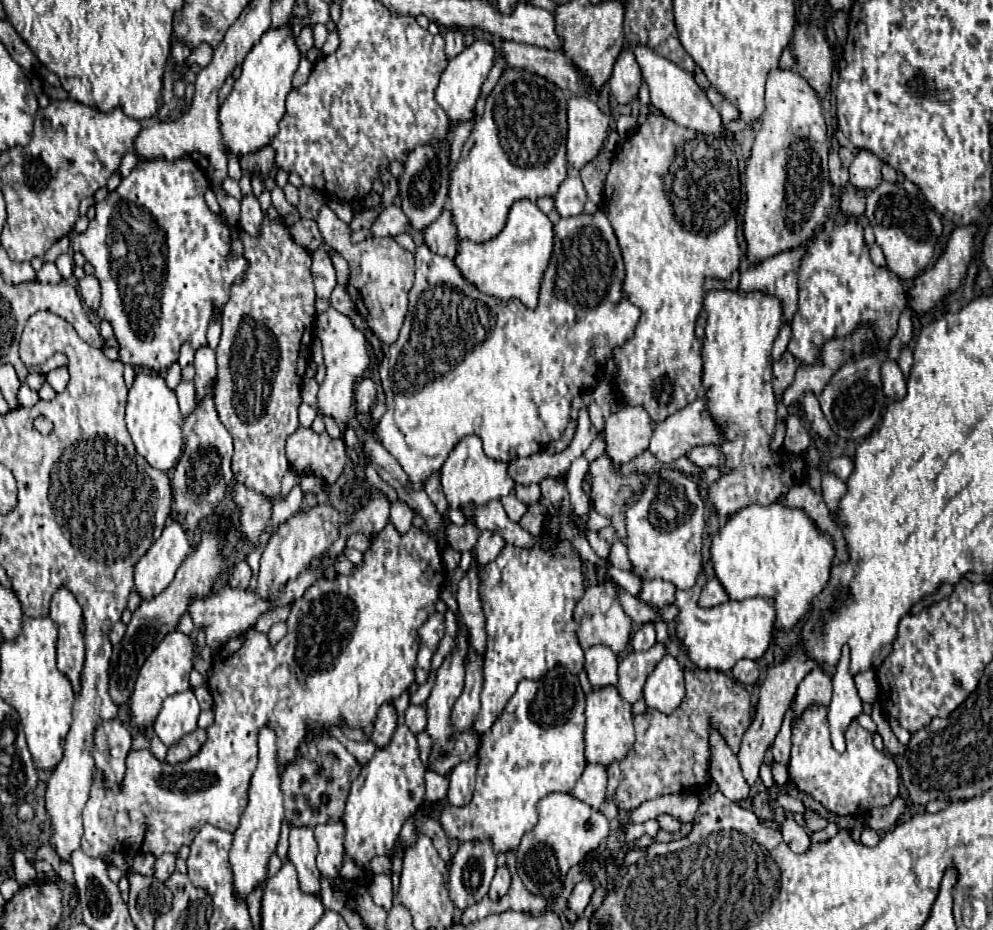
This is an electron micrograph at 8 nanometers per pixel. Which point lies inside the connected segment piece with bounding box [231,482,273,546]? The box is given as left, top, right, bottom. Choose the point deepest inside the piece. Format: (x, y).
(254, 509)

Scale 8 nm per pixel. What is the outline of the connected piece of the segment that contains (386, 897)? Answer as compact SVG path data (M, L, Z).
M375 874L375 890L373 890L373 902L381 906L383 910L389 910L393 906L393 890L391 890L391 876Z

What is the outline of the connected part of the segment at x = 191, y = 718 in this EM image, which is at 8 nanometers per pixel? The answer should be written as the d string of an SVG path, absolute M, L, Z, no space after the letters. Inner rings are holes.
M189 688L183 694L173 694L163 702L163 708L155 718L153 728L155 734L165 742L165 746L171 746L197 728L197 718L199 702Z

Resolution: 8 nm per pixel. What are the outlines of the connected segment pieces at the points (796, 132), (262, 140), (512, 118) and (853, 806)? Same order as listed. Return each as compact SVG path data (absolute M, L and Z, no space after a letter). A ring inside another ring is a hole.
M783 68L771 70L765 90L765 112L761 116L759 132L745 172L747 202L745 202L743 232L747 240L747 256L751 262L763 262L769 256L805 244L807 240L813 238L817 228L821 228L829 220L829 212L833 206L833 190L827 170L829 146L831 142L827 136L821 100L817 92L811 88L811 84L793 70Z
M289 22L279 28L269 28L261 36L261 40L247 52L241 66L241 76L239 80L235 80L233 92L219 108L225 150L243 156L271 142L271 138L279 132L279 122L285 114L285 98L293 88L291 82L301 56L303 54L297 48L297 36L293 34Z
M507 68L491 94L485 100L485 112L479 122L475 122L461 160L453 172L449 190L449 210L453 212L453 222L457 226L459 238L469 238L473 242L487 242L503 230L509 208L513 202L527 198L537 200L541 196L553 196L559 184L567 178L565 160L565 140L567 140L567 94L553 82L539 74L527 70Z
M811 704L793 722L793 746L789 760L789 778L801 792L821 802L829 812L837 816L867 814L877 806L887 806L899 794L899 770L891 754L873 746L873 734L853 720L845 732L845 752L839 754L829 738L829 726L825 722L825 708Z

